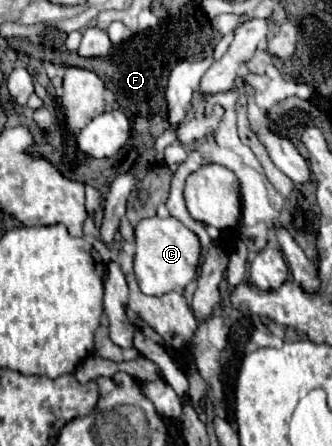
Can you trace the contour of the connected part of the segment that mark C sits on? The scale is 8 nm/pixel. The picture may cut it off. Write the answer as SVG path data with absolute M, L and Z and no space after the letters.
M145 218L135 226L135 276L147 296L163 296L171 290L181 292L195 276L199 266L199 238L175 218Z

